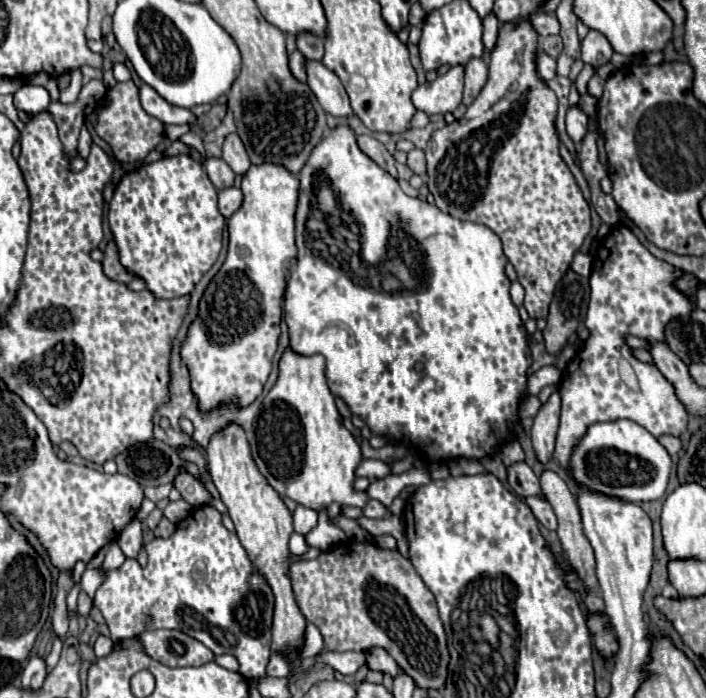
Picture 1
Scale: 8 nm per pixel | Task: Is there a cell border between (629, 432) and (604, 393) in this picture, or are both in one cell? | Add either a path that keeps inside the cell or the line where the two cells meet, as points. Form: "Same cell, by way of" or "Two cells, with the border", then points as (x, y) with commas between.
Two cells, with the border (592, 425), (599, 422), (629, 419), (644, 427), (654, 437), (657, 437)

